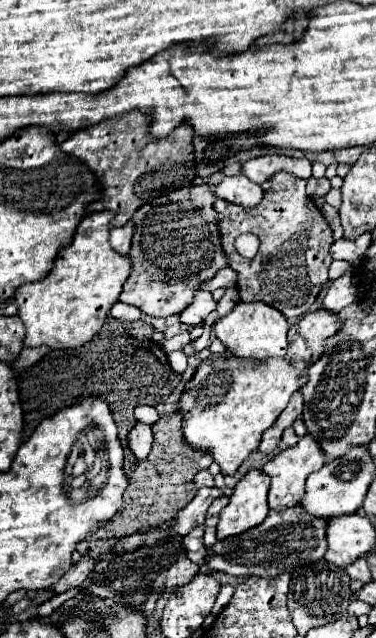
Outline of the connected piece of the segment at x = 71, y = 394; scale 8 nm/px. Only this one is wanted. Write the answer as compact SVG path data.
M112 317L106 319L100 333L92 337L86 345L78 349L56 351L38 361L36 365L16 373L22 409L24 409L24 439L28 439L38 423L66 405L76 405L86 397L106 397L122 447L128 447L128 433L132 423L136 423L134 407L136 405L160 405L166 403L170 393L180 385L180 375L172 371L166 353L158 343L152 341L152 325L146 321L134 321L120 325Z

